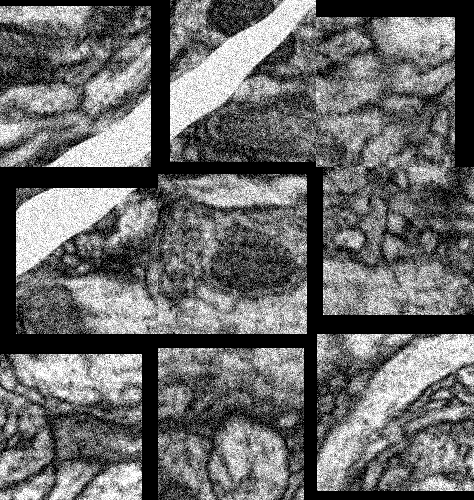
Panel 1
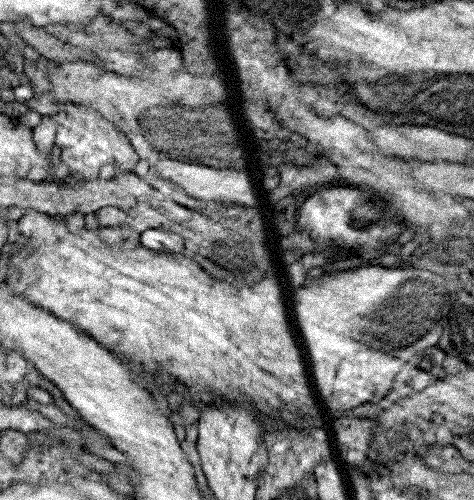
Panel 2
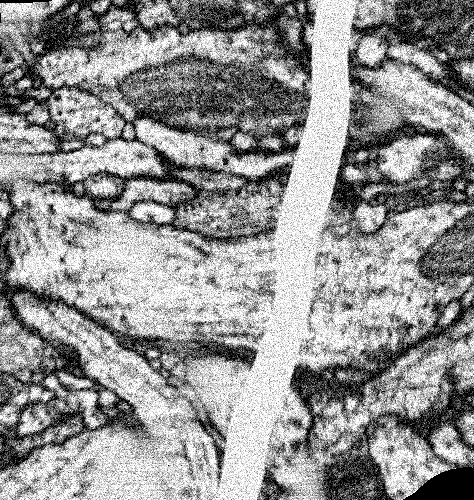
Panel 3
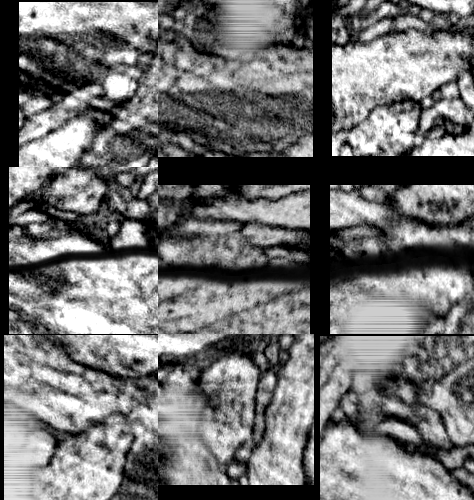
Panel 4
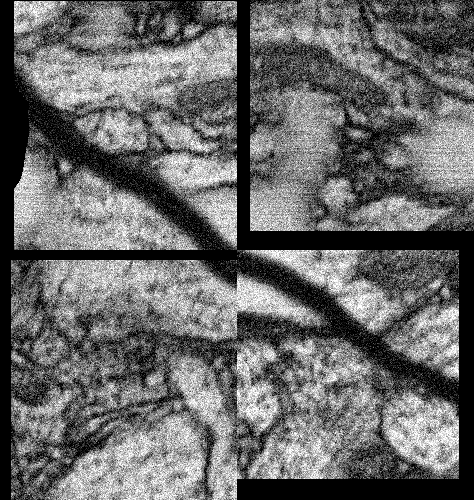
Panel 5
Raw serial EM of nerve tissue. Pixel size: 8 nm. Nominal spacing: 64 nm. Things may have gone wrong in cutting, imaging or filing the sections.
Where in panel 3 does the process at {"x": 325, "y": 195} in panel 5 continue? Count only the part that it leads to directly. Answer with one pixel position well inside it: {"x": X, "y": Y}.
{"x": 370, "y": 220}

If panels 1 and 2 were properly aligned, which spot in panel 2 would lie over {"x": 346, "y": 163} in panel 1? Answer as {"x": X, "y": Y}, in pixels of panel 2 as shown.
{"x": 135, "y": 131}

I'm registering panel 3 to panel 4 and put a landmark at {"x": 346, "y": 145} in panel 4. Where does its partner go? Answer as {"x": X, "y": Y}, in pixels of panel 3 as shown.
{"x": 122, "y": 122}

